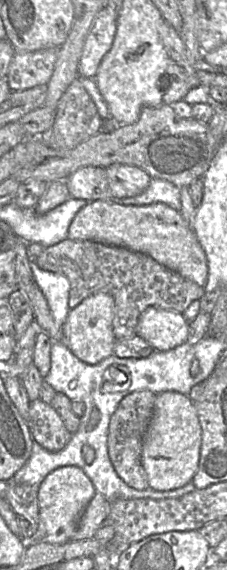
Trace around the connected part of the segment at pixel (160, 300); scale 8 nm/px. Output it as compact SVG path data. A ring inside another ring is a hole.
M66 239L45 248L35 261L41 269L68 278L70 309L94 293L112 295L115 302L112 329L116 340L137 335L137 323L146 308L156 307L182 314L194 300L200 300L204 295L204 287L164 267L146 254L123 247Z

